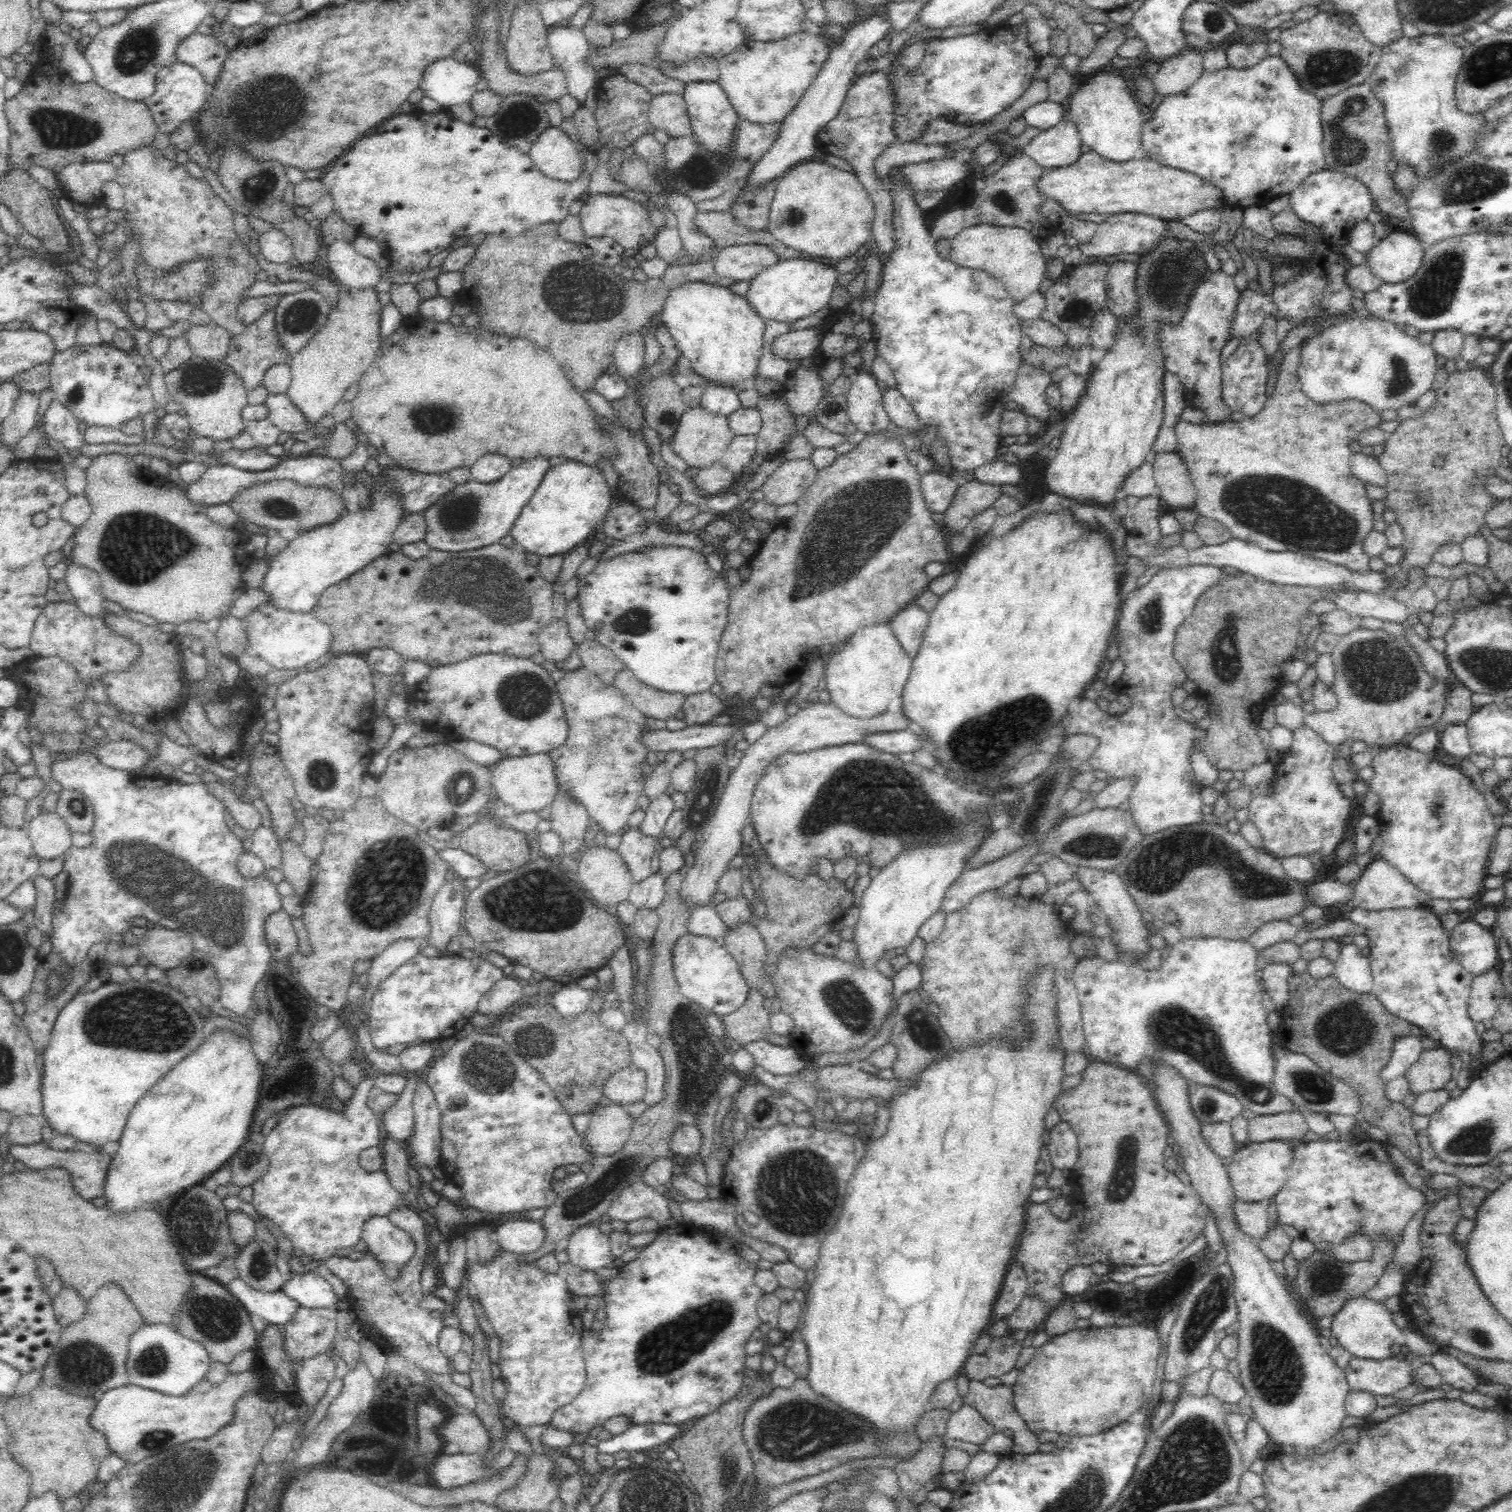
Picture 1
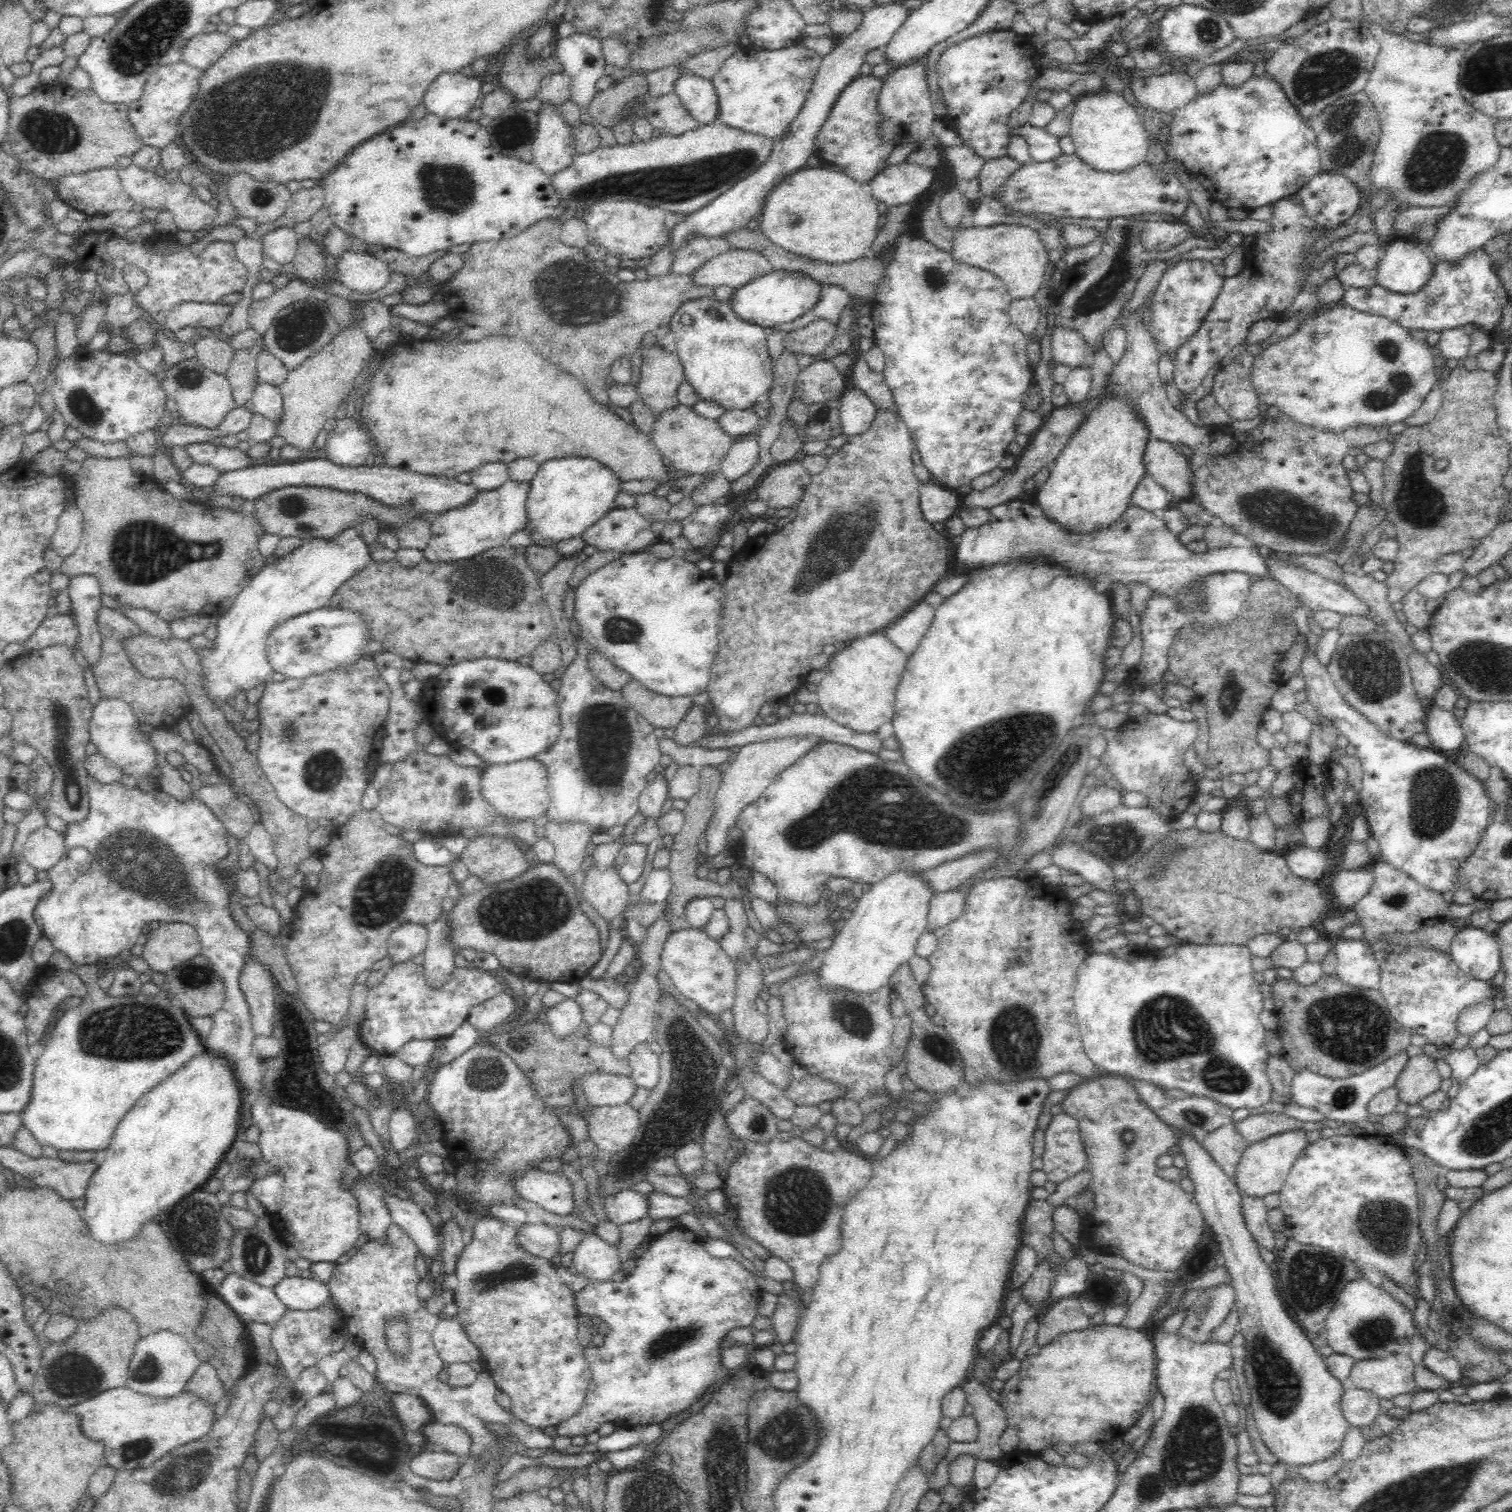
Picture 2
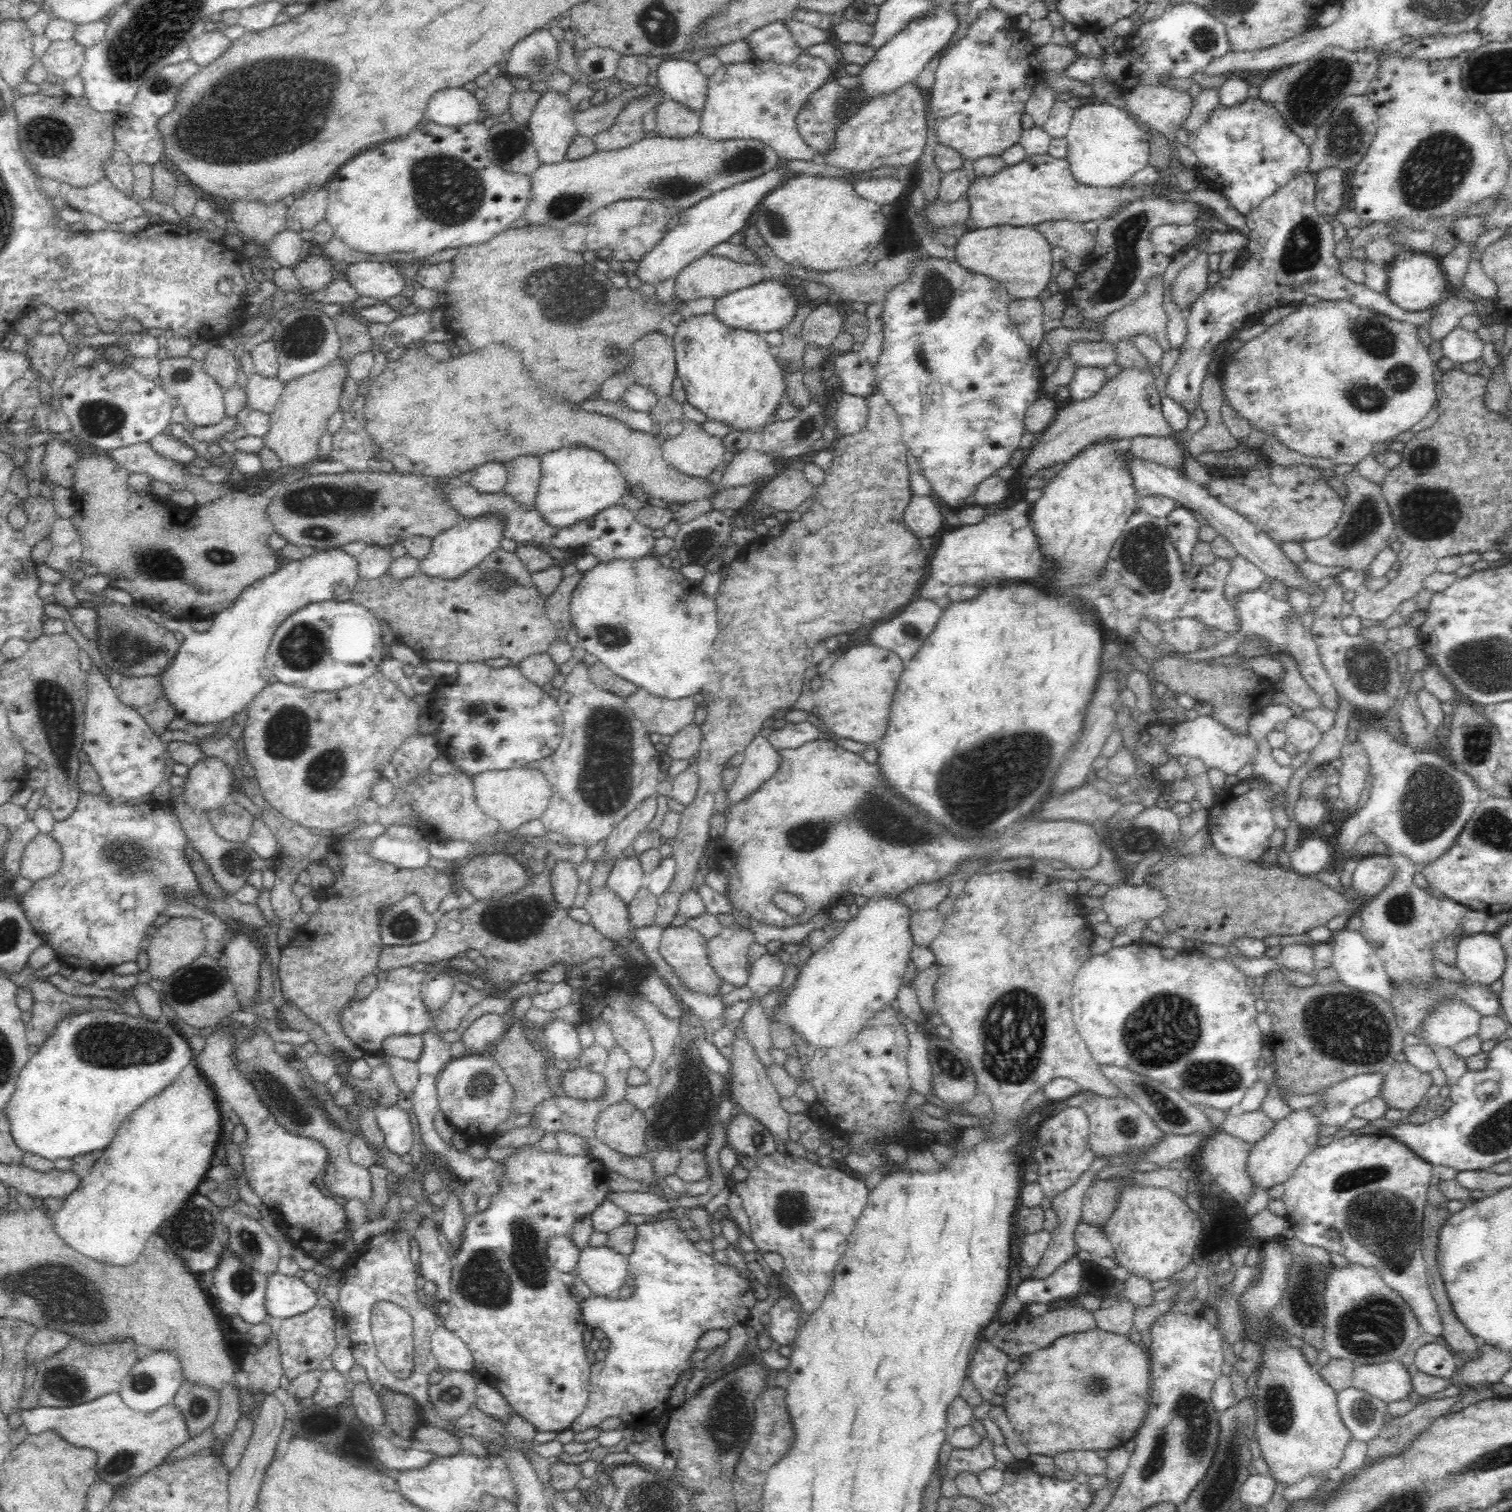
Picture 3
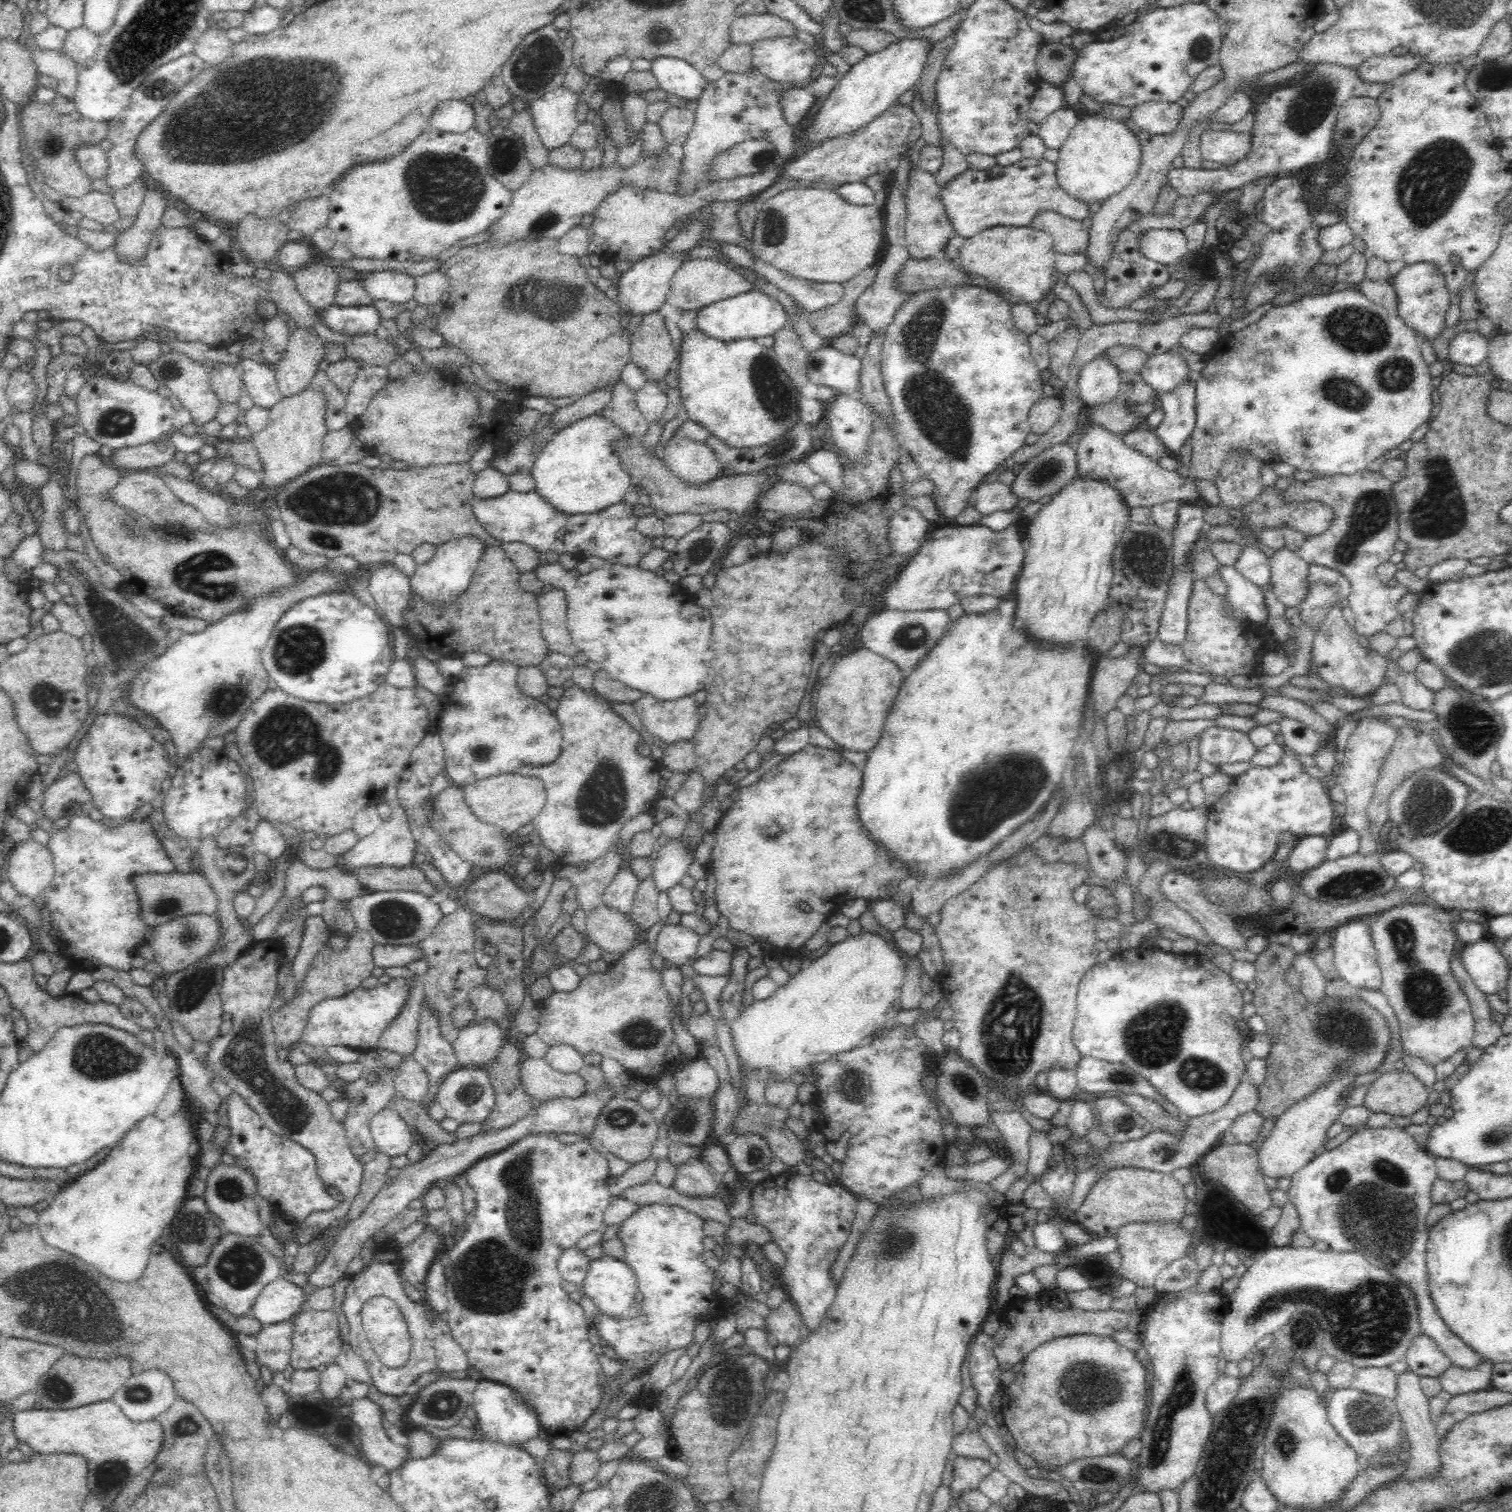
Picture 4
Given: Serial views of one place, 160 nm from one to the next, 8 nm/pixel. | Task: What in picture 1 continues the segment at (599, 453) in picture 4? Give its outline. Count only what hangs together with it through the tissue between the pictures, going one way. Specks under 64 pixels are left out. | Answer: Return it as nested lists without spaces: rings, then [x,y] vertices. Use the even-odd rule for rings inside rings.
[[[573,459],[556,461],[542,476],[509,533],[521,551],[528,550],[538,556],[562,555],[594,536],[598,522],[607,514],[616,495],[596,465]]]

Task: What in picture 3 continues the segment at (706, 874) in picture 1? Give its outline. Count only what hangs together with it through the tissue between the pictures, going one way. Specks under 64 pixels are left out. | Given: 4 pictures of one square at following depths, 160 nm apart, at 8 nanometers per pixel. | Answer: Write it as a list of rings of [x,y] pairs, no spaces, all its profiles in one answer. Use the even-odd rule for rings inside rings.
[[[758,733],[750,746],[745,748],[744,762],[739,768],[738,778],[734,780],[732,789],[727,793],[728,802],[740,802],[750,796],[764,780],[770,779],[777,772],[781,762],[776,750],[762,733]]]

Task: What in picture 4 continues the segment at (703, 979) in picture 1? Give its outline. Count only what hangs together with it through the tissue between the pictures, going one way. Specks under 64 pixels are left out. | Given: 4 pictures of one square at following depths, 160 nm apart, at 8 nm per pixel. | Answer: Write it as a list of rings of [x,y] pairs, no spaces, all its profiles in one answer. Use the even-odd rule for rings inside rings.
[[[666,924],[657,934],[655,950],[672,964],[686,964],[693,960],[698,950],[700,936],[680,924]]]

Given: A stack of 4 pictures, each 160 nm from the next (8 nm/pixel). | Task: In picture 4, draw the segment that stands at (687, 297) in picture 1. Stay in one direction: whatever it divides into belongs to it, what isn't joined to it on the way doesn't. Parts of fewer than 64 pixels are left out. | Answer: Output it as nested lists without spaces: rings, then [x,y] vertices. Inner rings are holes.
[[[695,329],[684,336],[679,356],[679,396],[682,408],[689,414],[690,421],[708,429],[710,435],[724,441],[728,447],[764,446],[801,423],[801,395],[786,371],[776,362],[773,347],[762,346],[751,338],[720,341]]]

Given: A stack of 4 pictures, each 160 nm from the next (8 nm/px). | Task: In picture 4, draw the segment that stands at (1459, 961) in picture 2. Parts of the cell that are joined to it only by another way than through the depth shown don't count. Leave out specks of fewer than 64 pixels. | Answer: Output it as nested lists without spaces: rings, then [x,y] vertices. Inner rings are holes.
[[[1487,936],[1466,944],[1462,954],[1462,965],[1478,990],[1486,996],[1505,990],[1509,979],[1509,964]]]

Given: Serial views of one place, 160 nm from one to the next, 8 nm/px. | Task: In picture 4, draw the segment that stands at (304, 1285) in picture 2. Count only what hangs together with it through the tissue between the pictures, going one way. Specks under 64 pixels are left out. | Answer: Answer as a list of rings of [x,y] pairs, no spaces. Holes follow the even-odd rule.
[[[281,1276],[267,1284],[258,1294],[249,1315],[263,1326],[292,1318],[304,1304],[302,1287]]]

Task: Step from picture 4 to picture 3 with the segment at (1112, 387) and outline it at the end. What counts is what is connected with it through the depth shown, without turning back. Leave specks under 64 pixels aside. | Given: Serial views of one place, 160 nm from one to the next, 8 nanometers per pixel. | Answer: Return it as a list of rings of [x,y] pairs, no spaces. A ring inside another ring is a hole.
[[[1082,366],[1074,371],[1069,382],[1069,394],[1074,401],[1089,399],[1102,390],[1102,386],[1110,379],[1100,367]]]

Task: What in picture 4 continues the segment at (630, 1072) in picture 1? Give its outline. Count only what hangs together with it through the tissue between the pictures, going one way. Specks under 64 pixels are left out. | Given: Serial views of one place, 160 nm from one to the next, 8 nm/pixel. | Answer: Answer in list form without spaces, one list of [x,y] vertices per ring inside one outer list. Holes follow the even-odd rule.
[[[525,1056],[520,1064],[520,1081],[524,1093],[535,1105],[554,1098],[577,1098],[584,1092],[584,1079],[574,1074],[558,1072],[543,1058]]]

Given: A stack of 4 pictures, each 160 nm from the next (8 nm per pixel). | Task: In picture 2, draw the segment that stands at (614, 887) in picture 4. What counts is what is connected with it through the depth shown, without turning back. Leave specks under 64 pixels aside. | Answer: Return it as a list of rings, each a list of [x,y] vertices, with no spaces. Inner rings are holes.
[[[631,840],[626,841],[615,858],[613,867],[620,875],[620,879],[627,885],[636,882],[644,870],[646,847],[646,845],[634,843]]]

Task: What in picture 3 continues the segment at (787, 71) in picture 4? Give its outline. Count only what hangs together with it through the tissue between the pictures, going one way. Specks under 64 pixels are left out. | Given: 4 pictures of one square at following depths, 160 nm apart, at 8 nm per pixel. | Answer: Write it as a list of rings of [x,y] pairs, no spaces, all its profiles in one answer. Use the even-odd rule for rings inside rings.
[[[774,21],[753,30],[746,38],[754,57],[764,62],[793,63],[804,50],[792,38],[784,21]]]

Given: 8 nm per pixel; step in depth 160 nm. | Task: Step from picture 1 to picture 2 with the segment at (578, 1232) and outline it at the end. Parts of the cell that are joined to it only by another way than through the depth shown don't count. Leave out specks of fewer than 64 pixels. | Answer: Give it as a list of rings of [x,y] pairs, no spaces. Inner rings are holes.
[[[592,1233],[573,1252],[573,1268],[589,1281],[611,1285],[612,1277],[620,1271],[621,1260],[616,1246],[610,1246]]]

